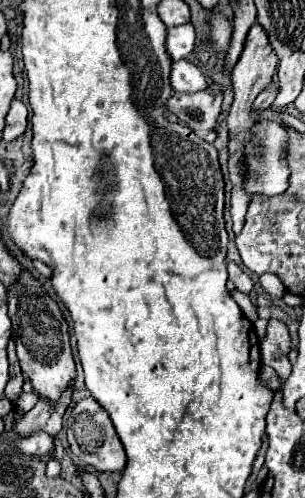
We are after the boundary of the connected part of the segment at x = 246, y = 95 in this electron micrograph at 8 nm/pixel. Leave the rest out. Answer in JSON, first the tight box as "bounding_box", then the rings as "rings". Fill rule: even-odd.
{"bounding_box":[227,22,277,236],"rings":[[[255,22],[247,34],[247,42],[245,42],[245,50],[239,58],[239,62],[233,68],[233,90],[235,90],[235,100],[227,118],[227,126],[229,126],[229,134],[231,134],[231,142],[229,142],[229,150],[231,150],[231,158],[229,158],[229,172],[231,172],[231,182],[233,182],[233,192],[231,192],[231,218],[233,218],[233,232],[235,236],[241,232],[243,222],[245,222],[245,212],[249,206],[249,194],[241,188],[243,186],[243,166],[241,166],[241,158],[243,158],[243,142],[249,140],[249,128],[253,126],[253,118],[251,118],[251,104],[257,98],[259,92],[263,92],[275,74],[275,66],[277,66],[277,54],[273,52],[273,48],[267,42],[267,34],[265,30]]]}

